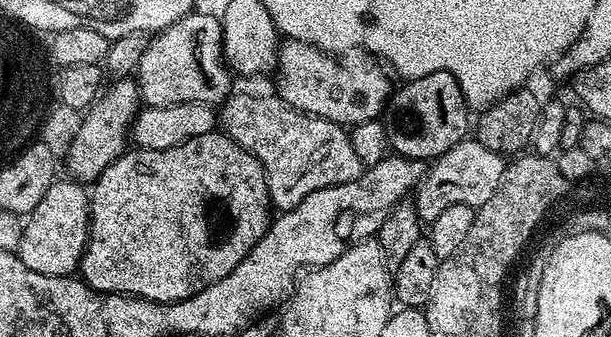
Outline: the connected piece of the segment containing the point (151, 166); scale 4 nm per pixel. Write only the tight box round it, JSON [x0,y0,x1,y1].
[79,131,271,305]

